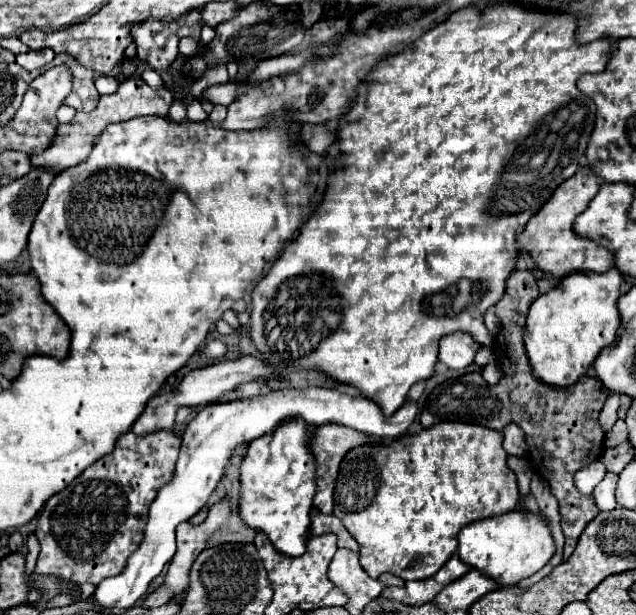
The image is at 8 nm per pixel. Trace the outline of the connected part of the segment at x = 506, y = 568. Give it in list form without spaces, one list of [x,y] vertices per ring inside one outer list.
[[[513,509],[503,515],[479,519],[465,525],[459,533],[457,553],[463,559],[463,563],[487,573],[501,587],[507,587],[543,569],[555,555],[555,541],[545,515]]]

